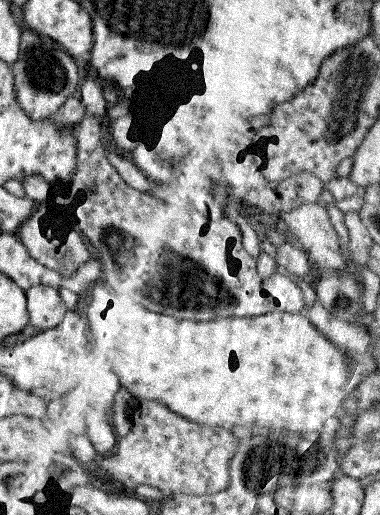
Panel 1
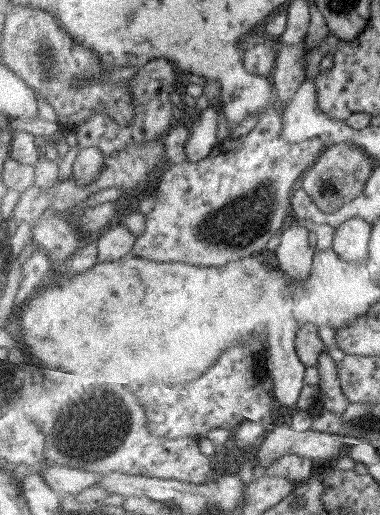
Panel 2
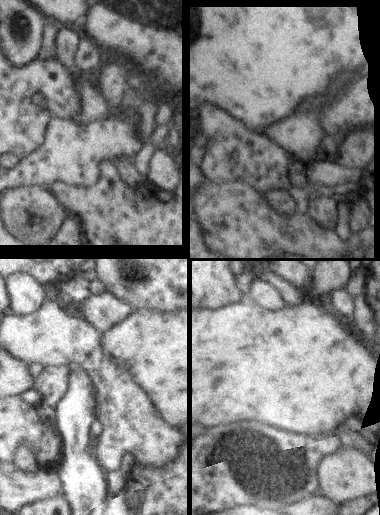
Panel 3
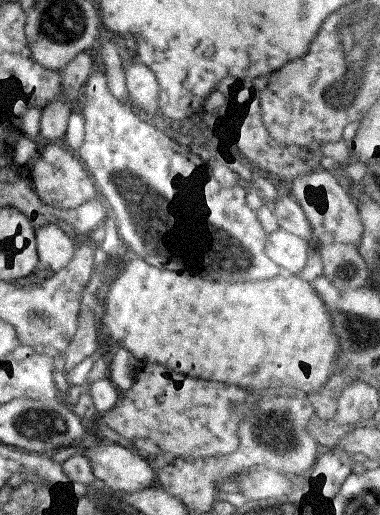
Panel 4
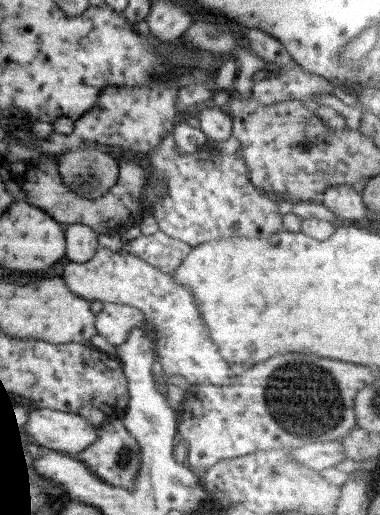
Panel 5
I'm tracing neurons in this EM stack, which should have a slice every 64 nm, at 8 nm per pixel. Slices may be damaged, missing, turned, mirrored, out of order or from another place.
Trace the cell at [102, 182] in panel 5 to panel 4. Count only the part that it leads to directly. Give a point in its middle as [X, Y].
[57, 178]

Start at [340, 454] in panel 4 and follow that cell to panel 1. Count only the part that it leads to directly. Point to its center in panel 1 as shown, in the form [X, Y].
[347, 494]

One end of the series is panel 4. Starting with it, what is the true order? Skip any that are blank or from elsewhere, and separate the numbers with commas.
4, 1, 2, 3, 5

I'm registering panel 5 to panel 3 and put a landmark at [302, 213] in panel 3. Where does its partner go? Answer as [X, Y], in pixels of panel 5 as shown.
[353, 138]

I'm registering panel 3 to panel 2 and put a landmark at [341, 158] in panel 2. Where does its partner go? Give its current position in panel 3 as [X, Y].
[26, 194]

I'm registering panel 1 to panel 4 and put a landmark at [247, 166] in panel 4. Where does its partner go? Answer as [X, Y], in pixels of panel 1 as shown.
[237, 207]

